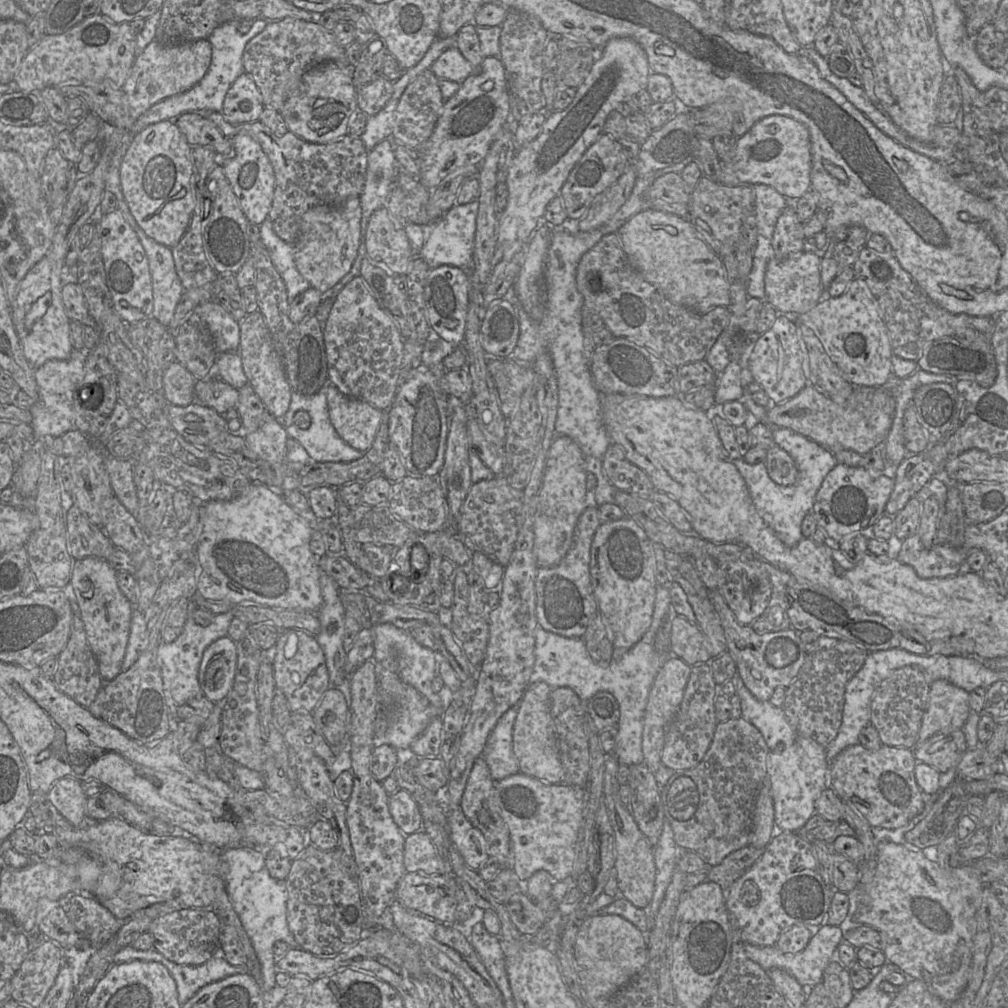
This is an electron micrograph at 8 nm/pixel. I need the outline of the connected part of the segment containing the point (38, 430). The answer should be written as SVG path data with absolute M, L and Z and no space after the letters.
M74 351L67 360L48 360L34 369L34 375L39 394L38 400L29 407L34 440L44 436L59 437L70 430L76 430L73 392L85 376L85 353Z

